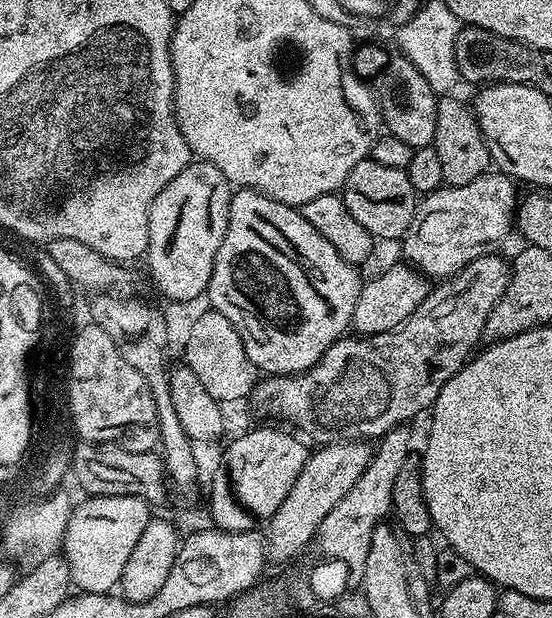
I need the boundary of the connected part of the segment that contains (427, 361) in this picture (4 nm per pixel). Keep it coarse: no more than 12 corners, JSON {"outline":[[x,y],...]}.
{"outline":[[480,256],[394,331],[255,389],[318,445],[428,413],[511,264]]}

